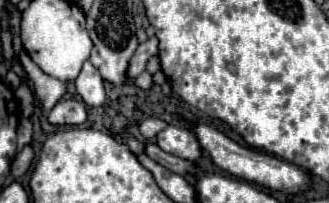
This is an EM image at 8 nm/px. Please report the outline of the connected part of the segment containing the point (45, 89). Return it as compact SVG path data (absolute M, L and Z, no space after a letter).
M22 51L22 53L18 55L18 59L20 59L20 63L24 65L28 79L32 81L32 87L34 87L34 93L36 93L38 101L42 103L42 107L44 107L46 111L50 111L50 109L62 99L62 95L66 93L66 85L64 85L62 81L46 75L44 71L40 71L40 67L28 57L26 51Z

